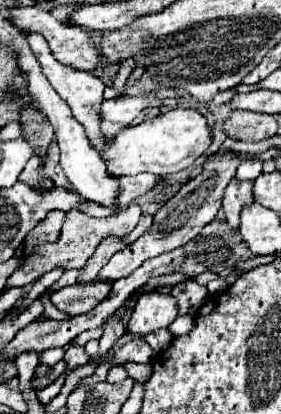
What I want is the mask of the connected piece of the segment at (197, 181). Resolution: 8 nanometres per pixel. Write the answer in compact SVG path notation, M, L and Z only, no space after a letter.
M228 152L228 154L216 154L216 156L208 156L208 162L204 164L204 170L190 178L172 198L170 202L166 202L156 214L154 214L154 224L152 228L142 236L138 238L136 242L128 244L124 250L120 250L116 256L110 258L110 262L102 268L100 272L100 280L118 280L122 276L128 276L130 272L134 272L138 266L142 266L146 260L150 258L156 258L164 252L170 252L170 250L176 250L180 246L184 246L186 242L190 242L192 238L196 238L200 234L200 230L210 224L218 210L220 210L220 204L222 204L222 194L224 194L224 188L228 186L228 182L234 178L236 174L236 168L238 164L242 162L244 158L236 158L234 152Z

